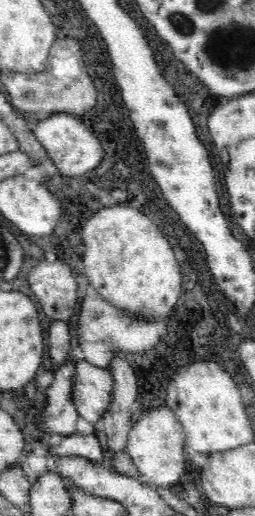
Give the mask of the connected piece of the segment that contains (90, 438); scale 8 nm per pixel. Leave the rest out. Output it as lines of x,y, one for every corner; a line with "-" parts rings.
76,433
64,436
61,438
60,444
50,447
49,451
52,451
54,456
80,456
86,457
94,463
102,464
102,448
96,433
88,435

